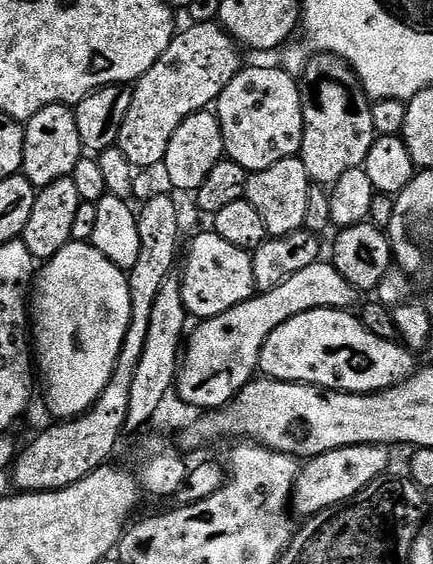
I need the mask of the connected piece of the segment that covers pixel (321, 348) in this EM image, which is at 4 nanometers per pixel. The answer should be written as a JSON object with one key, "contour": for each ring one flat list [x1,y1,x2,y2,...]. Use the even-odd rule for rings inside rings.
{"contour":[[317,309,304,311,288,323,280,323,260,351,258,368,269,380,294,381,298,385,316,385,320,389,337,389,339,393,379,393,398,385,415,372,415,354,398,341,379,339,362,326,357,316,345,309]]}

